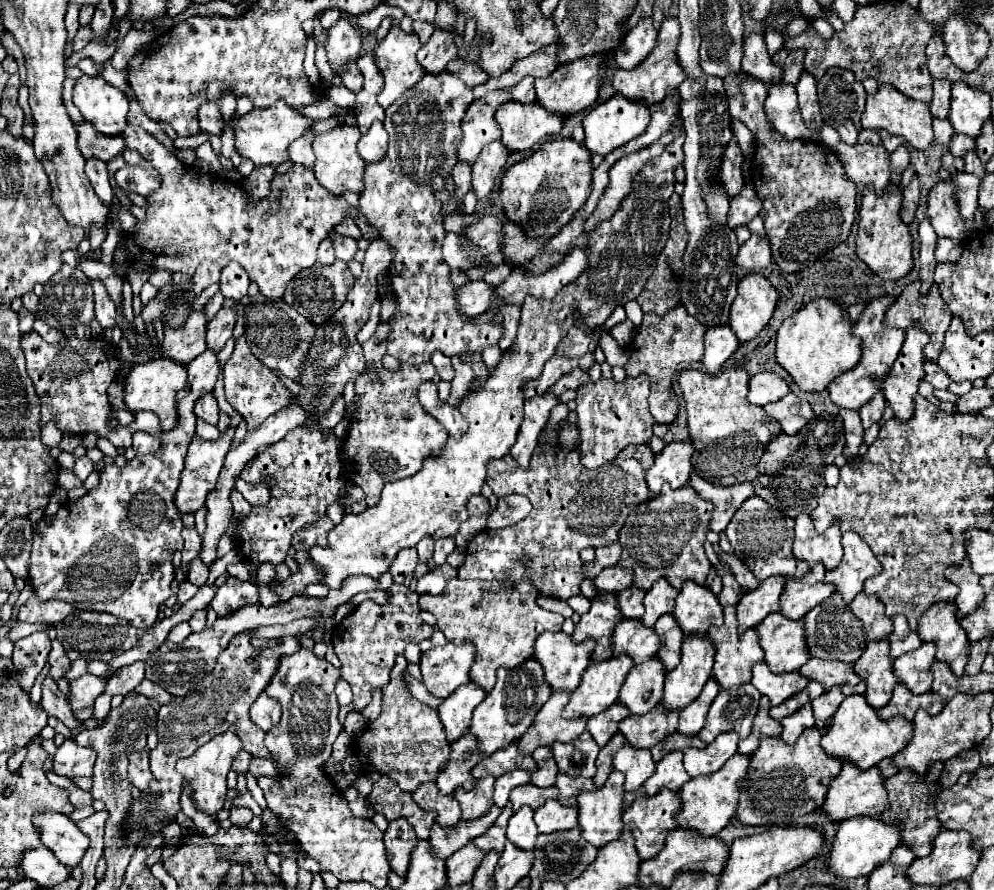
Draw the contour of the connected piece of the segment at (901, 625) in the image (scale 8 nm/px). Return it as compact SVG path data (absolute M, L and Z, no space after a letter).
M899 614L899 616L893 616L893 632L889 634L889 644L891 644L891 658L899 658L911 650L917 650L923 642L919 638L917 632L911 632L909 626L907 626L907 620Z

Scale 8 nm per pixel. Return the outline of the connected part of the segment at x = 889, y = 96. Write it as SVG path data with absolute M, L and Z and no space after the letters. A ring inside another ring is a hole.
M879 86L875 96L867 96L867 110L863 114L863 126L871 130L887 130L891 136L903 136L913 148L925 150L933 144L933 118L929 106L919 100L911 100L899 94L893 86Z

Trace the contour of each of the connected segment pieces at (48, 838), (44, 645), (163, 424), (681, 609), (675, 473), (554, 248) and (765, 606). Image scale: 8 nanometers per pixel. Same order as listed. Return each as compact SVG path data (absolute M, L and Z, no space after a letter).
M43 810L35 814L33 824L39 832L39 840L49 848L59 862L69 868L79 866L85 850L89 848L89 838L69 820L69 816Z
M35 632L19 642L15 642L15 650L13 650L13 664L15 664L15 680L19 682L19 686L29 692L39 676L39 672L43 670L47 656L51 650L51 640L47 636L47 632Z
M159 358L159 360L145 362L145 364L133 364L133 368L129 370L129 374L125 378L125 406L131 412L149 410L149 412L157 414L159 428L163 432L167 432L177 422L175 394L179 390L183 390L185 382L187 382L185 366L181 366L181 364L177 364L177 362L169 360L169 358Z
M691 580L683 582L683 588L675 598L673 616L685 636L705 636L709 626L723 624L723 608L717 596L707 586L699 586Z
M689 442L667 444L663 448L663 452L655 456L653 466L645 474L649 490L657 496L665 482L671 488L687 486L689 474L691 474L691 454L693 454L693 450L691 450Z
M674 88L669 89L663 102L649 106L649 128L639 138L633 138L631 142L603 158L603 162L593 170L593 190L587 202L579 212L575 212L575 218L567 226L563 226L559 236L551 238L543 248L545 254L557 252L563 256L571 254L575 248L583 248L589 260L589 268L583 272L581 278L567 284L553 300L525 300L515 342L501 356L499 364L489 372L487 382L479 386L477 378L471 386L471 392L457 406L459 412L469 420L467 434L463 434L459 440L449 440L439 454L425 458L417 474L387 484L377 506L367 508L363 514L345 514L341 524L327 532L327 548L309 548L307 556L313 560L313 564L299 566L299 572L291 574L287 580L271 588L279 596L279 602L287 602L295 596L305 596L303 590L309 584L325 584L333 590L339 590L341 582L349 576L367 574L371 578L379 578L383 572L389 570L393 558L401 548L417 546L417 542L425 536L437 540L457 534L461 522L469 518L469 498L473 494L481 494L481 488L485 484L485 464L491 458L501 458L509 454L511 446L515 444L517 430L523 420L525 382L541 376L543 364L557 352L557 346L567 336L567 330L575 326L573 314L579 312L581 320L591 330L603 326L603 322L613 314L617 306L625 306L629 300L637 300L647 284L647 278L655 270L655 260L665 248L671 226L667 202L673 196L673 172L683 164L683 150L679 144L669 144L661 156L653 158L637 172L637 176L633 178L633 192L621 200L621 206L613 214L613 218L599 222L591 232L585 232L583 224L597 208L599 198L609 186L611 166L623 154L647 148L651 142L657 142L661 134L677 126L679 103L679 90Z
M767 578L759 588L753 592L747 592L739 604L737 604L737 622L739 622L739 632L745 632L763 618L767 618L771 612L779 610L779 594L783 592L783 578Z

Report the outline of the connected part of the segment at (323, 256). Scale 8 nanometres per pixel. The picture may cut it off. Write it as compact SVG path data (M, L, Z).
M325 238L325 240L319 244L317 260L319 260L319 262L333 262L333 260L335 260L335 252L333 252L333 242L331 242L331 238Z

